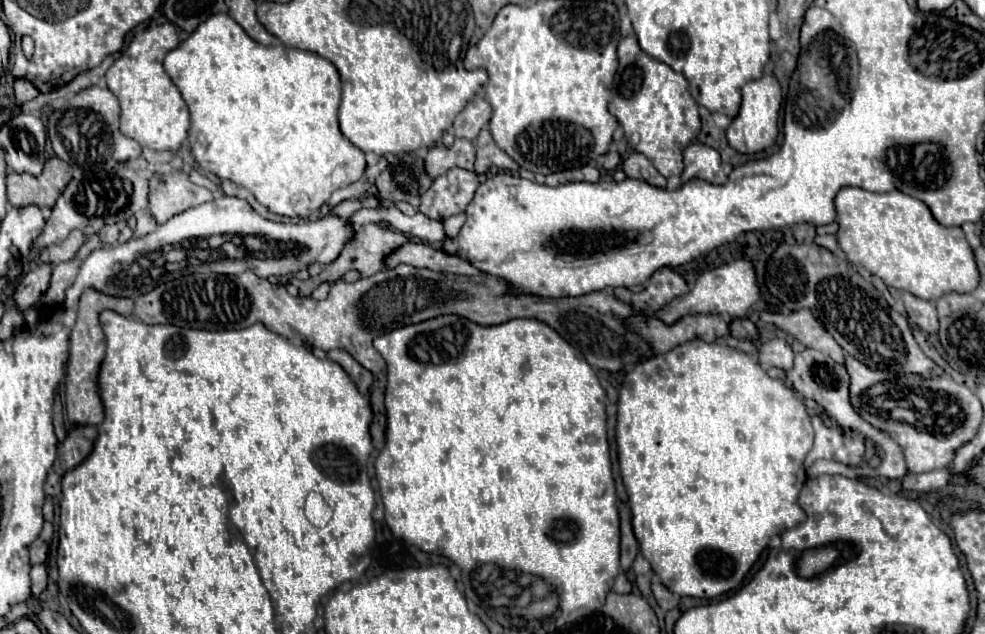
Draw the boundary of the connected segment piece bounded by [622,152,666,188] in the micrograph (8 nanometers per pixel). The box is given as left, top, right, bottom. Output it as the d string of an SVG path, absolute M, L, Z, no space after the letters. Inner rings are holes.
M630 154L624 162L622 162L624 172L628 174L628 178L636 178L636 180L644 180L656 188L666 188L666 178L660 176L660 172L652 166L652 162L644 156L644 154Z

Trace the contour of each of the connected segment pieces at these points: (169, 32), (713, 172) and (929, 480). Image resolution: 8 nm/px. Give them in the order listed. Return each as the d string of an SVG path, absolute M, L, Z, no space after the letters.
M170 22L151 23L144 32L138 32L126 46L124 54L106 72L108 90L120 102L120 132L140 146L152 150L178 150L188 138L190 114L182 100L180 90L174 86L170 76L164 72L164 56L180 44L176 26Z
M696 142L684 150L682 182L688 182L692 178L700 178L712 184L724 184L728 180L722 172L720 154L714 148L708 148Z
M942 468L942 470L932 470L926 474L906 474L902 480L902 488L904 490L916 490L916 492L930 492L930 490L938 490L950 484L950 480L954 478L950 468Z

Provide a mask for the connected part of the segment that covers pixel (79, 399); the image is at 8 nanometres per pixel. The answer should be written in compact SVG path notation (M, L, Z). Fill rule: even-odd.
M94 288L84 290L78 308L78 322L70 336L70 362L66 370L66 414L72 426L98 426L104 420L104 406L98 392L98 370L106 354L104 332L98 316L102 310L116 310L122 316L130 316L134 302L128 298L112 298Z

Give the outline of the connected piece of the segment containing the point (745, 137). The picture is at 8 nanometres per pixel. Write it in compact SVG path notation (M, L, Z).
M772 74L744 84L740 114L732 120L730 128L726 130L728 144L740 154L756 154L756 152L762 152L762 150L774 146L776 138L778 138L780 104L782 104L782 90L780 90L778 80Z

